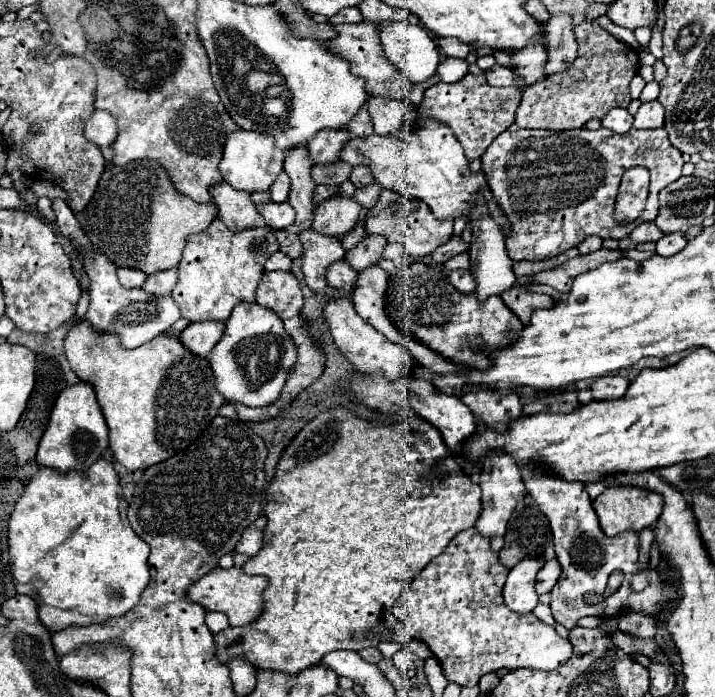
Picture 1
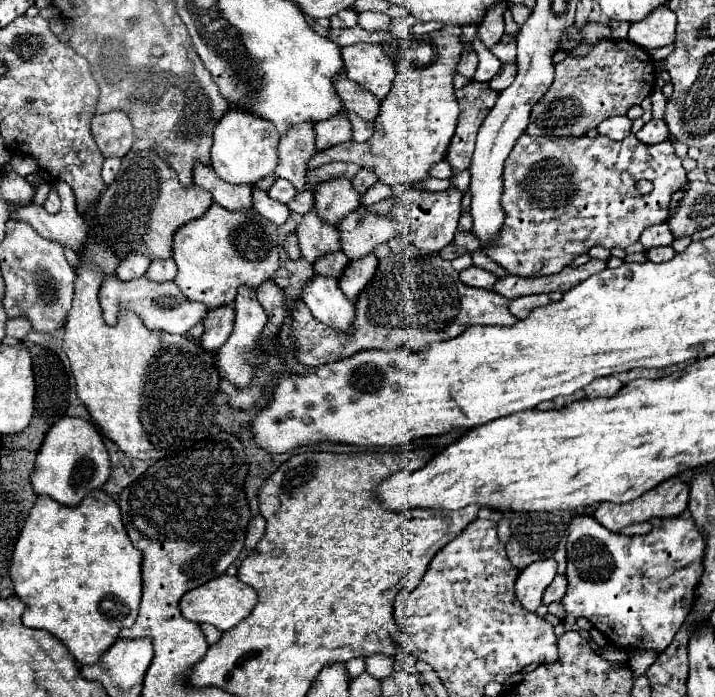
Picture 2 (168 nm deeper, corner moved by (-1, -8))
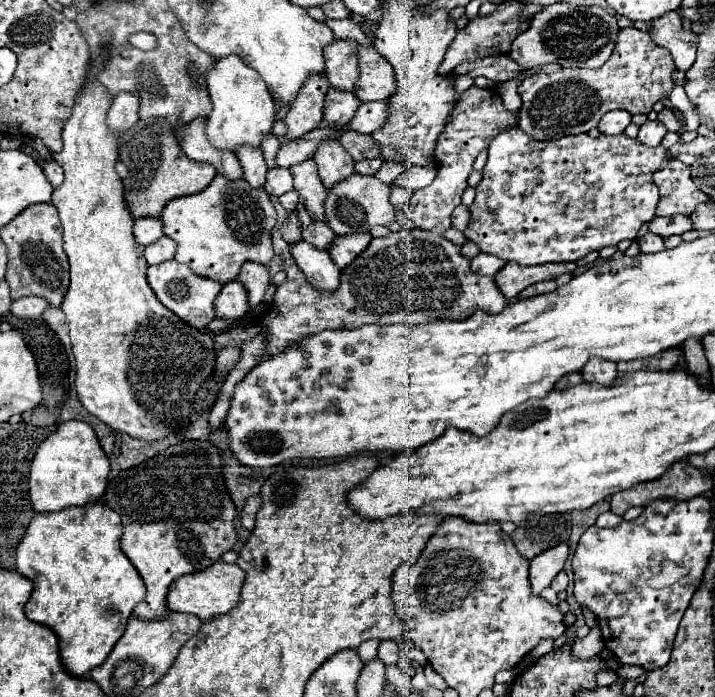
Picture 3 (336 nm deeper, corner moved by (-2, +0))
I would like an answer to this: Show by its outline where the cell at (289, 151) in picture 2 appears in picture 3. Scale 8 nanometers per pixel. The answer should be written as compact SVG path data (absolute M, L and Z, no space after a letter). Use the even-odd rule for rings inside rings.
M311 76L311 80L303 84L299 98L285 116L287 134L281 136L281 142L293 142L321 124L327 90L329 90L329 82L325 76Z

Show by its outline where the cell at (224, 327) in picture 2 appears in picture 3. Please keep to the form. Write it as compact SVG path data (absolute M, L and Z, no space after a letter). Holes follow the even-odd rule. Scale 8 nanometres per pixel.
M233 280L225 284L215 300L215 318L223 320L239 320L247 314L247 292L245 288Z

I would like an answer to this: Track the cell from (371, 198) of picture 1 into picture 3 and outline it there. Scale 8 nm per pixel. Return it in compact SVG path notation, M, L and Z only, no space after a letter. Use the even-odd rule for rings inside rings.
M385 162L385 164L381 166L381 170L375 174L375 178L391 186L403 170L405 170L405 166L403 166L403 164L399 164L399 162Z

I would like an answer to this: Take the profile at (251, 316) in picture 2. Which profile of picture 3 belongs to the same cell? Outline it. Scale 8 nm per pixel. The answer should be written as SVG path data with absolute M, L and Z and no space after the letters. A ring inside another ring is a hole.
M253 262L253 264L243 266L237 280L245 286L245 290L249 294L249 308L255 308L255 306L259 306L263 302L263 294L265 294L267 286L269 286L271 276L269 276L269 272L267 272L267 268L263 264Z

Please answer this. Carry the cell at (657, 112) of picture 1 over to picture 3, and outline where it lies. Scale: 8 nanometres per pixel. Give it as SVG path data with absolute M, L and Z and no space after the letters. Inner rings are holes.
M647 120L641 128L639 128L639 142L647 144L647 146L659 146L663 136L667 134L667 128L663 122L659 120Z

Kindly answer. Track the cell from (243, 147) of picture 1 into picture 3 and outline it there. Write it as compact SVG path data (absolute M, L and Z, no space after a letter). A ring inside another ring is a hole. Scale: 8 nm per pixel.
M225 56L223 60L215 60L215 68L207 74L207 88L213 102L213 110L207 118L209 142L217 150L233 154L237 154L241 146L261 148L275 122L275 104L259 72L243 64L239 56Z

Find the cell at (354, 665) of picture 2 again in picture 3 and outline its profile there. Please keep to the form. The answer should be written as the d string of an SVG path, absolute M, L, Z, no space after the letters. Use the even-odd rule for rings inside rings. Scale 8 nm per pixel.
M367 640L367 642L363 642L363 644L357 648L359 658L361 658L363 662L371 662L371 660L375 658L375 654L377 654L377 646L379 646L377 640Z

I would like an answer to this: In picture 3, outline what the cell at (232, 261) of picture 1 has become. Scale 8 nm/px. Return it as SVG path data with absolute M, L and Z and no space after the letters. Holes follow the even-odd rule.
M215 176L203 192L171 200L161 220L163 234L177 242L175 260L187 264L193 274L219 284L235 280L245 262L267 266L275 256L271 246L271 230L277 222L275 208L265 190L253 190L245 180L229 182ZM229 222L233 222L233 228Z

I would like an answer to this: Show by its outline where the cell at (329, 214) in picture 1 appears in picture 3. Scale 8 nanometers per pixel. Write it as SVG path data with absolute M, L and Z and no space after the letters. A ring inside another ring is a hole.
M329 140L327 144L323 144L323 148L319 148L313 160L319 168L319 178L323 180L325 188L333 188L337 182L347 180L347 176L355 172L351 156L347 156L347 152L339 148L337 140Z

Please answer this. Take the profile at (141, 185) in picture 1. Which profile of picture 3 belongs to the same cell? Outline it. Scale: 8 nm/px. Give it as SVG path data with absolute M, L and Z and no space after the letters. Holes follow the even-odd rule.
M139 120L131 130L133 132L127 132L119 138L119 158L129 168L129 176L123 180L123 186L125 204L133 220L149 216L159 218L167 202L171 202L173 198L203 192L215 178L215 168L207 164L195 164L193 160L187 160L187 156L183 156L167 120Z

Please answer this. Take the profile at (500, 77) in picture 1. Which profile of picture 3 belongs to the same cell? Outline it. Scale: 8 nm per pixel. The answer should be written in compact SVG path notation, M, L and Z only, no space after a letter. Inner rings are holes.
M551 4L535 14L531 26L515 38L507 56L521 68L541 68L549 62L575 68L597 68L611 56L617 32L619 24L615 14L603 10L601 6Z

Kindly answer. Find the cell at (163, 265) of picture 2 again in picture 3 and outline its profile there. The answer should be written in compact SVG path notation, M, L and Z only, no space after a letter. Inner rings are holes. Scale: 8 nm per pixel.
M161 236L155 244L145 248L147 264L161 264L173 260L173 256L175 256L175 242L171 242L167 236Z

